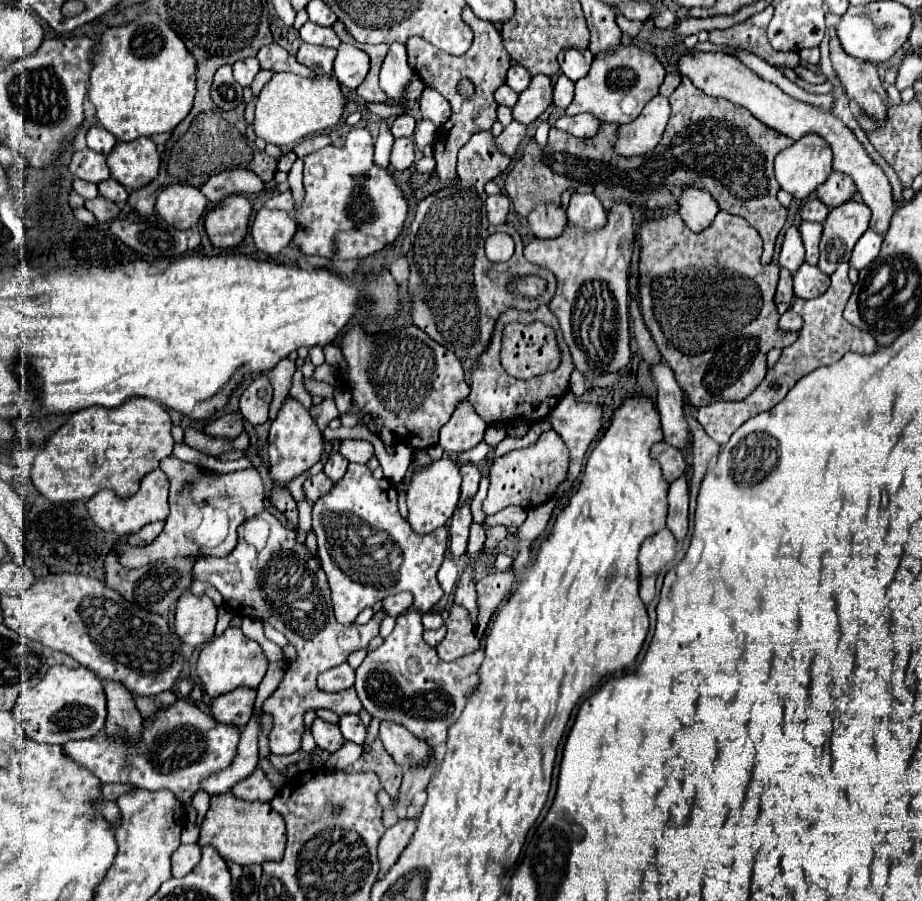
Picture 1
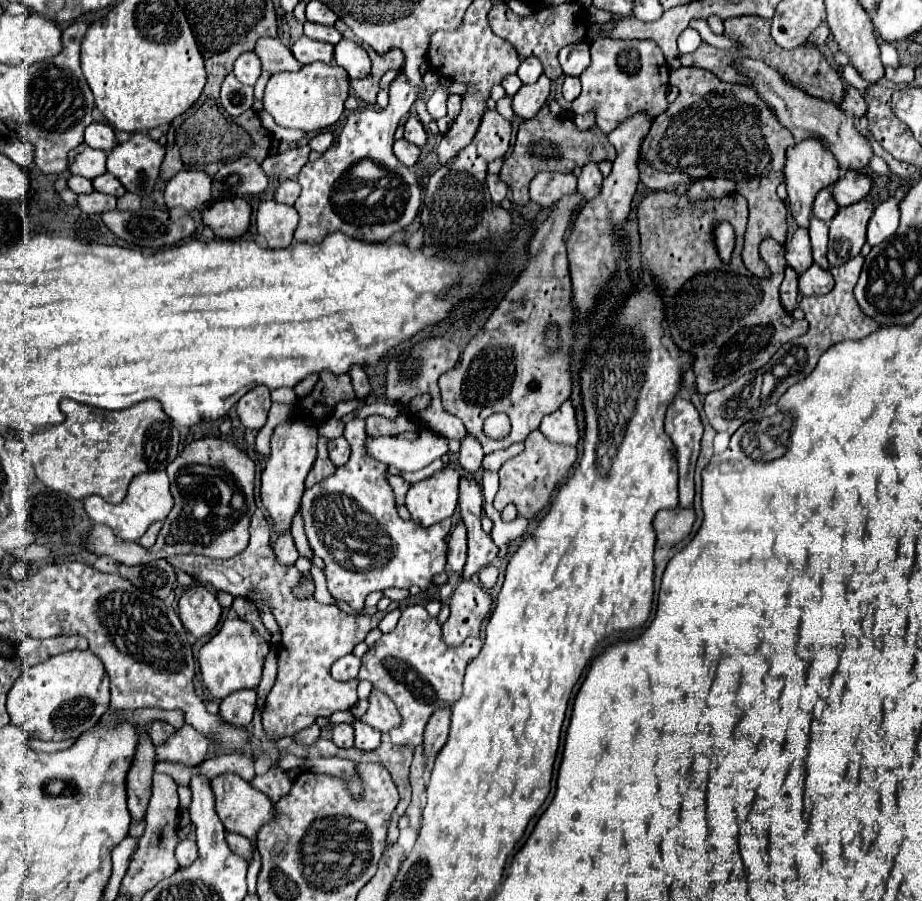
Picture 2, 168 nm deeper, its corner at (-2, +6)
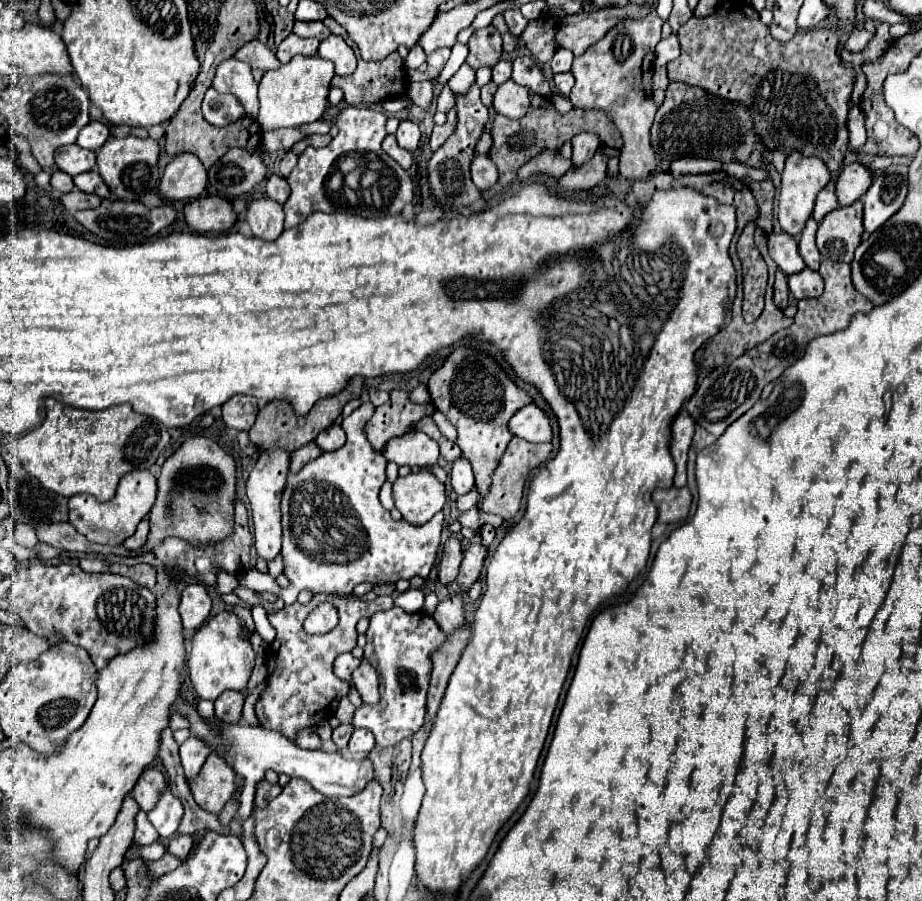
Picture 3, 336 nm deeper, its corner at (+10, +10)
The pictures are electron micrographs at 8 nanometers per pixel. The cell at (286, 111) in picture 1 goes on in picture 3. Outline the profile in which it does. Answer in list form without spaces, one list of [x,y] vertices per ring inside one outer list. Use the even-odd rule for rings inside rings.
[[[294,56],[288,64],[282,64],[274,72],[264,72],[260,80],[260,112],[257,120],[263,131],[279,128],[296,128],[300,124],[316,122],[322,118],[328,106],[330,80],[334,78],[334,64],[320,56]]]

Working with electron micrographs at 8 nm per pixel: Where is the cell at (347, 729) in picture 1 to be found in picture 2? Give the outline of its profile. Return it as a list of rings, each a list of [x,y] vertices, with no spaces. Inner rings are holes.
[[[356,722],[352,724],[354,726],[354,732],[356,732],[356,748],[358,750],[376,750],[380,746],[380,732],[374,730],[372,726],[368,724],[362,724],[362,722]]]

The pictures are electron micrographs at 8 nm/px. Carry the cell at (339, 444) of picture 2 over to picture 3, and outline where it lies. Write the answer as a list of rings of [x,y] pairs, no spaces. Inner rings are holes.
[[[332,424],[332,426],[328,426],[326,430],[322,430],[322,432],[316,436],[314,442],[318,444],[318,448],[320,448],[322,452],[334,452],[334,450],[338,450],[338,448],[344,446],[344,440],[346,440],[344,430],[342,430],[340,426]]]

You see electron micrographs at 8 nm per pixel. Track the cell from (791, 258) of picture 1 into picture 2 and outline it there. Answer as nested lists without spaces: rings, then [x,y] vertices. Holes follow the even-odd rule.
[[[798,228],[796,234],[792,236],[792,240],[788,240],[784,244],[784,248],[786,248],[784,256],[786,256],[788,266],[792,266],[798,274],[802,274],[806,268],[810,268],[814,264],[810,238],[808,238],[808,230],[806,228]]]

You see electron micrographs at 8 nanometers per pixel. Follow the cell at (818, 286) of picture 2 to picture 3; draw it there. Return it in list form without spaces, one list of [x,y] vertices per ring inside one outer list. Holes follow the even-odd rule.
[[[804,268],[802,272],[788,276],[788,286],[790,286],[790,292],[794,294],[794,298],[798,298],[798,300],[816,298],[824,290],[824,280],[818,272]]]

